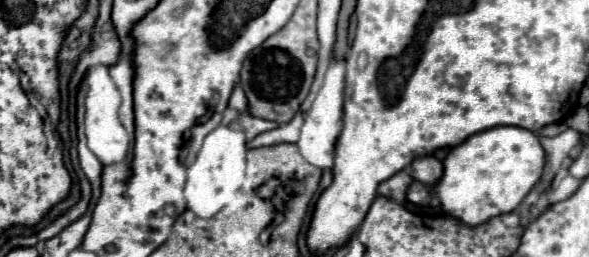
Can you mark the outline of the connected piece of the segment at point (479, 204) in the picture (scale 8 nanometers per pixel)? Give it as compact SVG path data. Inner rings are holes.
M493 127L449 149L441 179L429 189L445 215L469 227L483 225L493 217L515 211L541 179L543 165L545 151L535 133L521 127Z

